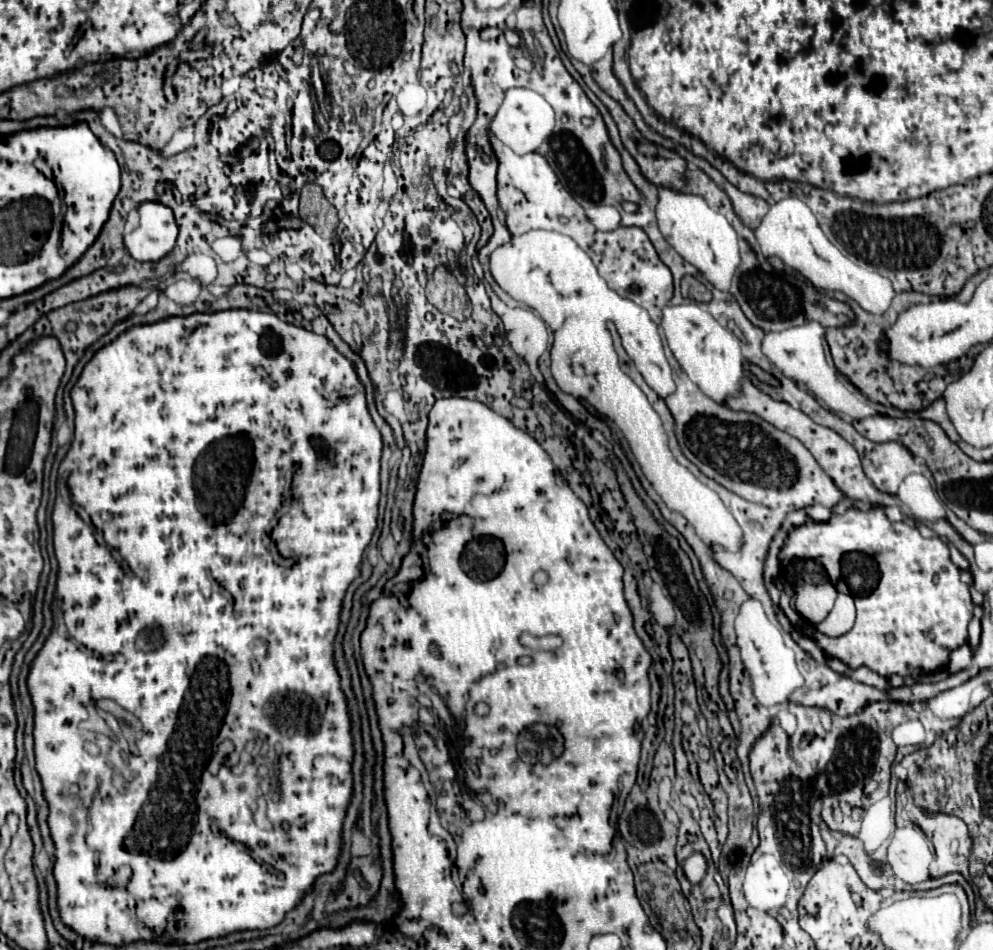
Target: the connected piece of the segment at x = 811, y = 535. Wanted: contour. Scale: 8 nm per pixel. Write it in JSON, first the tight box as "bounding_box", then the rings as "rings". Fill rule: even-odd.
{"bounding_box":[776,508,974,678],"rings":[[[848,508],[844,514],[838,514],[838,516],[832,516],[828,522],[814,522],[814,520],[808,520],[804,526],[800,528],[794,528],[780,552],[780,566],[782,566],[782,572],[776,580],[776,586],[782,590],[782,592],[788,592],[790,588],[794,588],[794,582],[784,582],[784,576],[800,576],[804,580],[812,580],[812,582],[830,582],[834,584],[834,588],[838,592],[854,592],[854,602],[856,602],[856,624],[852,626],[850,632],[842,634],[842,636],[836,636],[836,638],[830,638],[830,636],[810,636],[828,656],[832,658],[838,658],[840,662],[844,662],[846,666],[850,666],[852,670],[860,668],[860,666],[866,666],[870,668],[872,672],[884,676],[884,678],[890,678],[894,674],[902,676],[902,678],[918,678],[920,674],[932,674],[940,668],[944,668],[950,660],[950,652],[964,646],[968,642],[968,624],[974,616],[974,604],[972,604],[972,598],[970,598],[970,588],[966,584],[960,582],[960,568],[954,566],[954,562],[950,560],[950,554],[948,554],[948,546],[944,540],[940,540],[938,536],[934,538],[924,538],[918,528],[912,528],[904,522],[890,522],[884,514],[882,508],[872,508],[868,512],[862,512],[858,508]]]}

